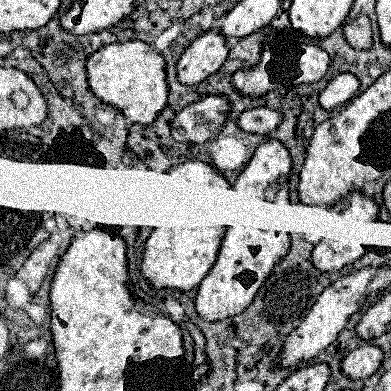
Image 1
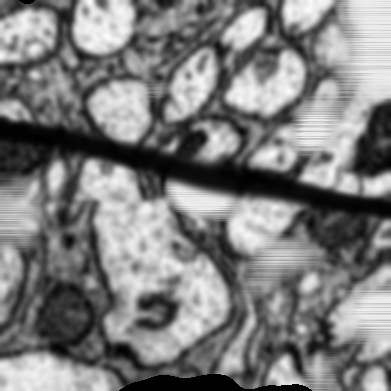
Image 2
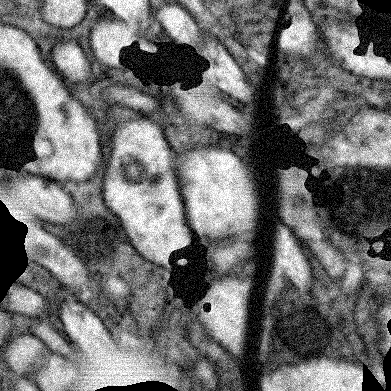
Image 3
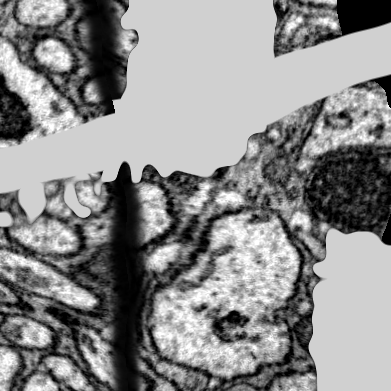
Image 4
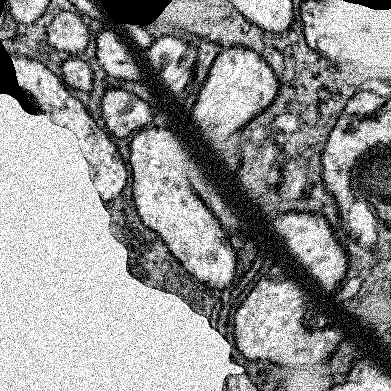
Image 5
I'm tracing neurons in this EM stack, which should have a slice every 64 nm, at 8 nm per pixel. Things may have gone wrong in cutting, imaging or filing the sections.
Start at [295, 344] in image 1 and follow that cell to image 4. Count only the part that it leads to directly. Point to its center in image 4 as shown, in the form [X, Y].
[18, 269]

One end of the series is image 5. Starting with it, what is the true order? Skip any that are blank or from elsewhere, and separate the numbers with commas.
5, 2, 4, 3, 1

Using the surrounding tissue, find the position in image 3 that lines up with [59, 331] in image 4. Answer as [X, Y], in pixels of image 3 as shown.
[44, 297]

